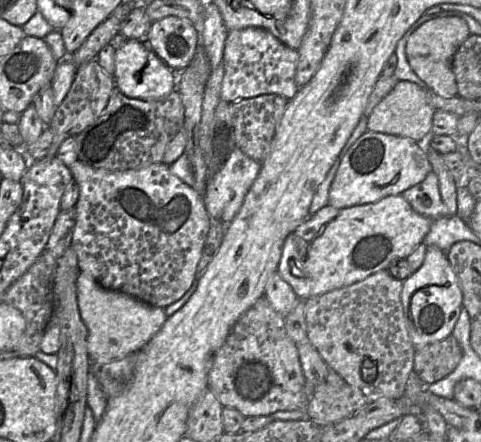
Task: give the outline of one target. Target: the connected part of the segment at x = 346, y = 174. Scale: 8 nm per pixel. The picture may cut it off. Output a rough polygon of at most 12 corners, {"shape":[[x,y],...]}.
{"shape":[[367,131],[343,157],[328,202],[373,203],[422,182],[421,142]]}

